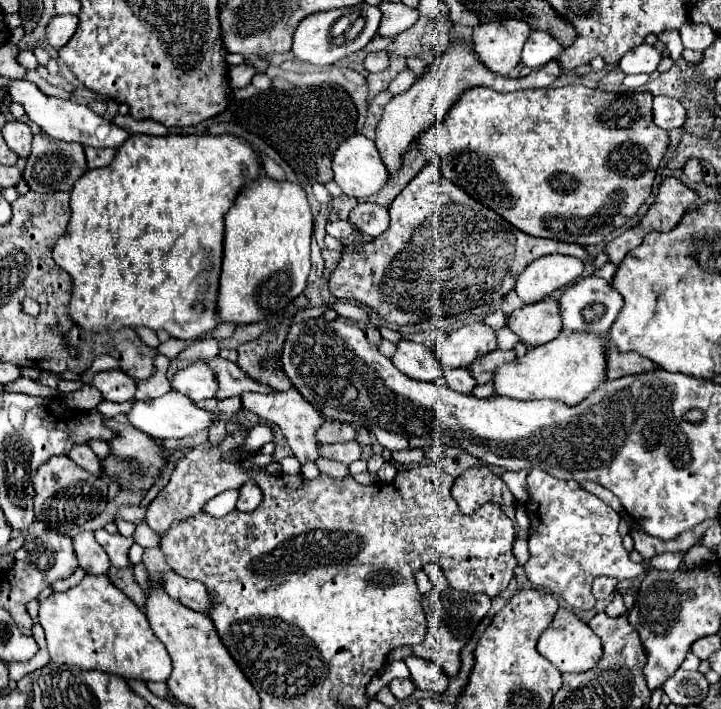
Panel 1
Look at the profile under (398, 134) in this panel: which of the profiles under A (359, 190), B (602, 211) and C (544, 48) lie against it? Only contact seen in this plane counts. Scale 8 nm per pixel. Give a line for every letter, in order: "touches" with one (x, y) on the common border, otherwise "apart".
A: touches (381, 157)
B: touches (476, 87)
C: touches (545, 64)

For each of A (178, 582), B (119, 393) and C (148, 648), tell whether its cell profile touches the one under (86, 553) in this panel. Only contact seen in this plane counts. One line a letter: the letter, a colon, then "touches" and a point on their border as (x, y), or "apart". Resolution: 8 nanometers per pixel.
A: apart
B: apart
C: touches (96, 574)

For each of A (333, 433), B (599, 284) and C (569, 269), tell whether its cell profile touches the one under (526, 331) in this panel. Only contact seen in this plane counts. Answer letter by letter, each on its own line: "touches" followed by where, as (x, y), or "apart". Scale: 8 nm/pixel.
A: apart
B: touches (559, 316)
C: touches (537, 300)

